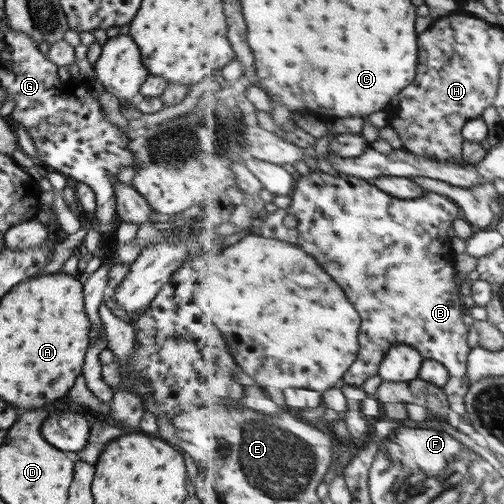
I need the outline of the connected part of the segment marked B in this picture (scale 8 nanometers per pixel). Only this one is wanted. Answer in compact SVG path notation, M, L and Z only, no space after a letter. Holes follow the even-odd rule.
M311 171L309 175L301 176L296 182L293 192L291 193L291 204L285 209L277 209L274 213L268 215L267 222L263 224L263 230L261 230L261 236L265 238L277 238L277 240L285 240L285 242L291 242L291 244L297 244L301 248L305 248L305 252L317 256L317 260L321 260L321 264L325 264L325 270L341 284L341 288L345 288L345 292L349 292L349 300L353 300L353 304L357 304L357 310L363 318L362 326L360 327L361 334L361 356L357 358L357 364L353 364L353 368L349 368L349 376L345 376L345 382L350 384L349 386L363 387L368 378L377 376L380 374L380 367L385 359L385 356L389 354L391 347L395 344L407 344L416 348L416 350L428 360L437 360L437 362L443 364L447 371L449 371L450 379L447 381L445 387L442 390L447 394L451 410L458 413L460 416L467 417L468 409L465 406L465 398L469 393L470 384L468 383L469 373L469 354L471 353L471 346L469 346L469 329L467 324L463 322L463 296L459 292L460 282L455 277L455 255L456 252L452 247L452 239L449 237L449 227L453 226L453 220L459 218L459 207L454 200L450 200L449 197L443 196L441 193L428 191L423 195L423 198L417 197L411 200L401 200L399 197L391 196L388 192L383 192L378 186L371 184L368 180L362 179L357 176L349 176L338 172L337 176L326 174L322 171ZM292 214L298 220L298 225L293 228L287 228L285 226L285 218Z

